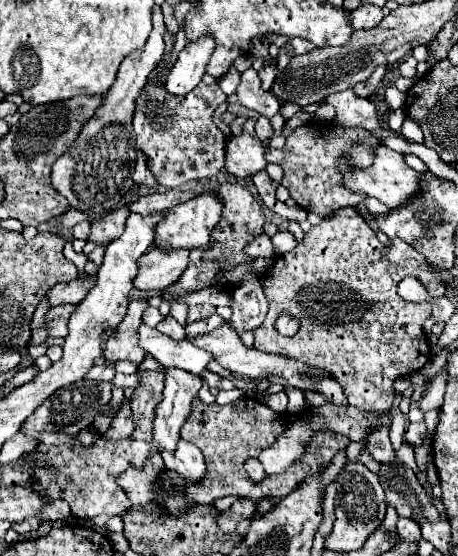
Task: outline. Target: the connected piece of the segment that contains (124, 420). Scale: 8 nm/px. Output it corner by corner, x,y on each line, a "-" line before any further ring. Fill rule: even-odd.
126,401
122,407
124,407
124,409
114,417
114,421
110,423
108,433
104,435
110,443
116,443
116,441
120,441
120,439
128,439
130,433
132,433
132,429
134,429
132,417
130,417
130,415
132,415
132,411
130,411
130,403

